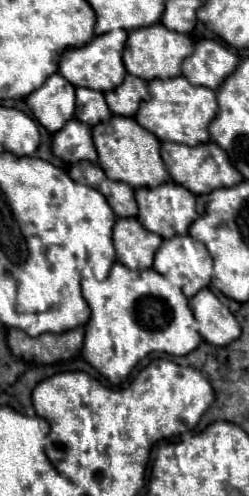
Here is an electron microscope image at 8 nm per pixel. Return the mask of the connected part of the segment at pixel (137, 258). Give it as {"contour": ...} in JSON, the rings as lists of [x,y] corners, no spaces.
{"contour":[[[117,218],[113,226],[117,260],[127,268],[151,268],[161,242],[163,238],[145,230],[137,218]]]}

